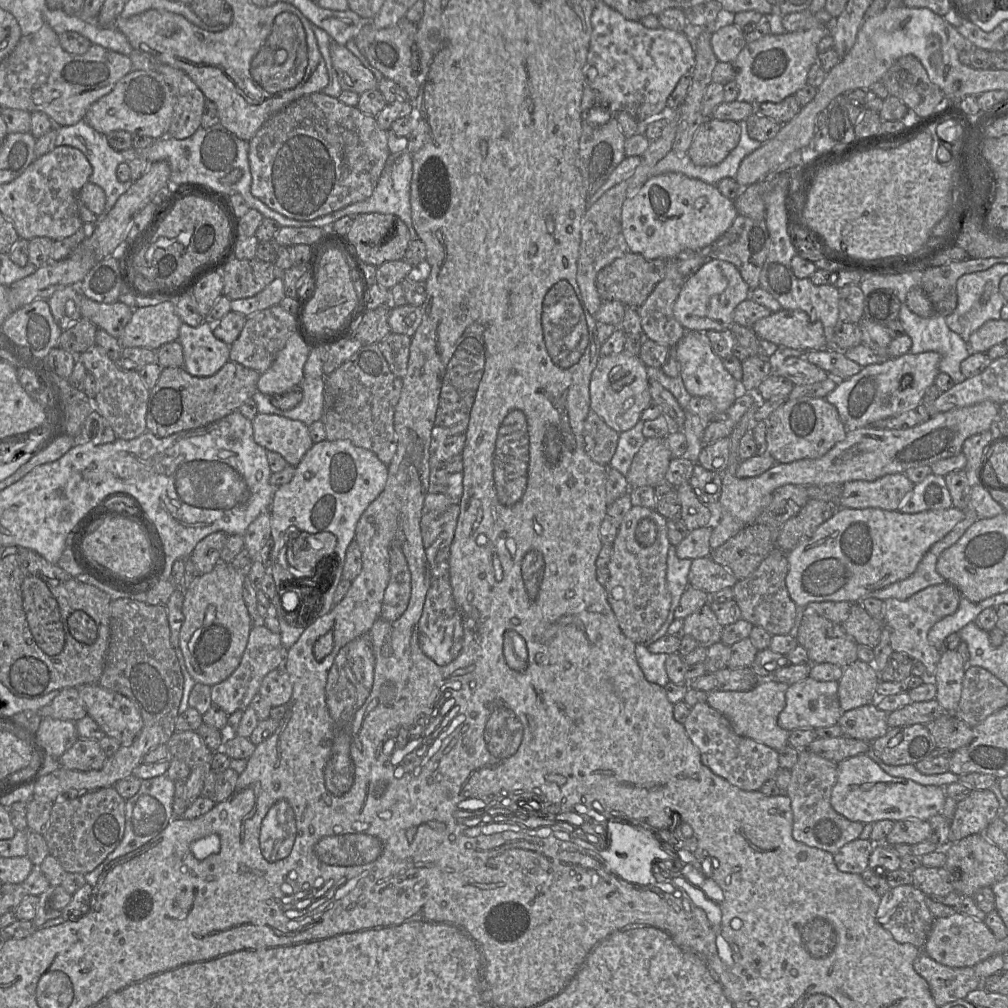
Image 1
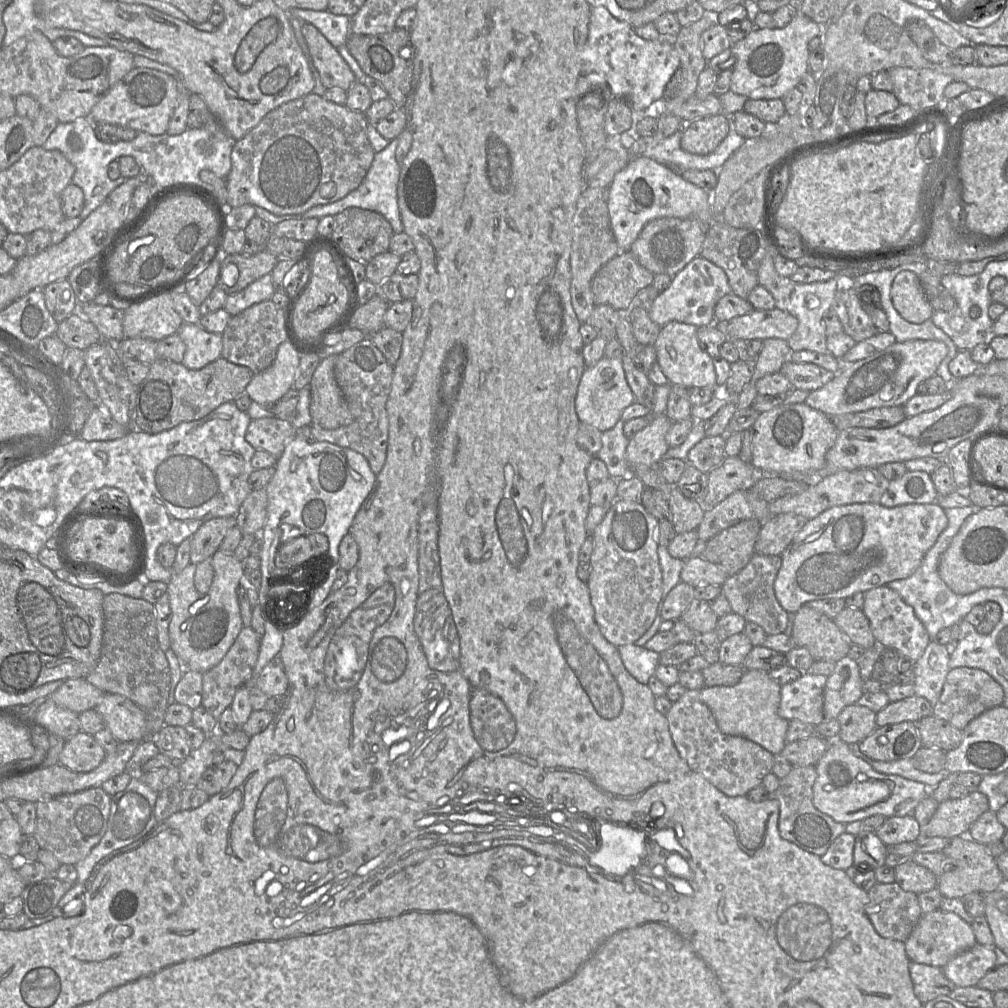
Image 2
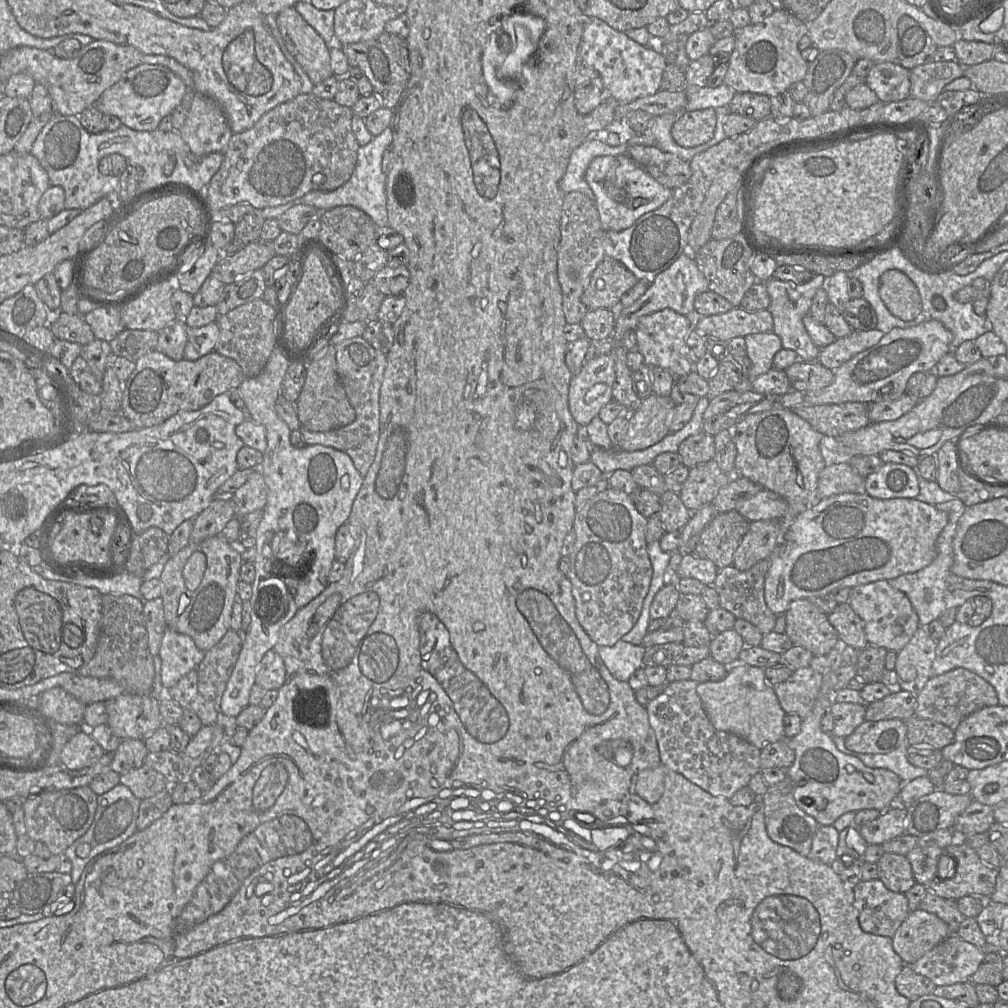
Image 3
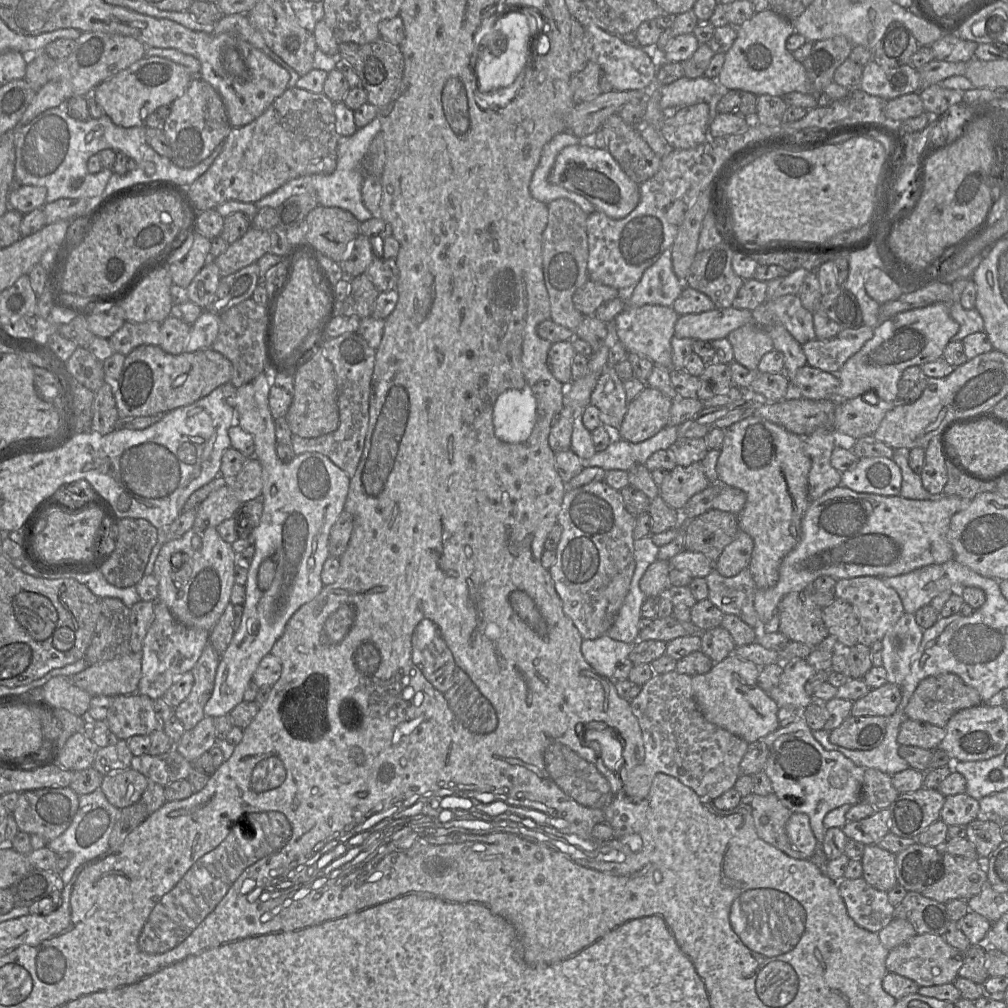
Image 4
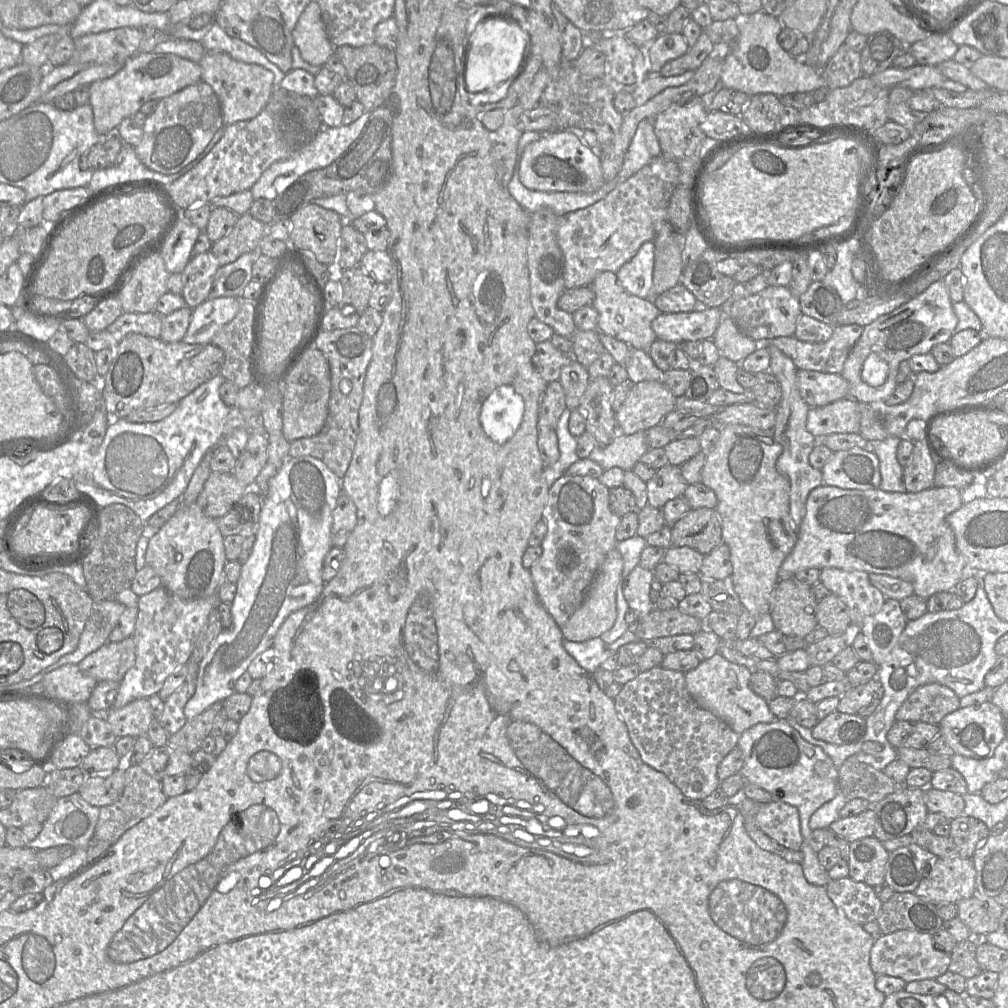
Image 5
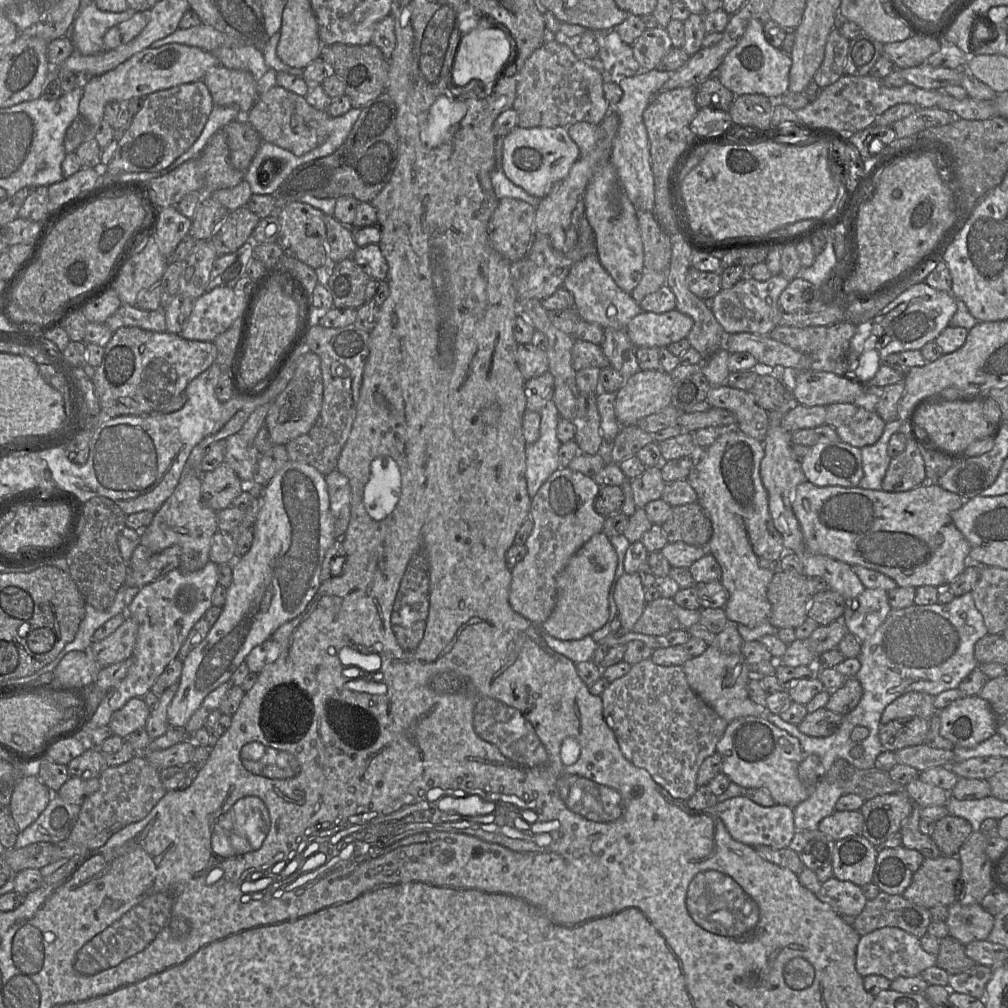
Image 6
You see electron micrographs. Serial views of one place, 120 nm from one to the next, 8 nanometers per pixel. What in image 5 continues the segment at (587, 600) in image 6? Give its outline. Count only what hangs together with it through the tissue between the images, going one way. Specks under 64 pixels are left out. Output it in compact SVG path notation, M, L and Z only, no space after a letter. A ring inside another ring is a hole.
M615 548L611 550L601 565L594 581L587 590L582 605L573 613L561 631L566 641L584 642L600 637L610 630L617 618L616 592L623 572L623 558Z

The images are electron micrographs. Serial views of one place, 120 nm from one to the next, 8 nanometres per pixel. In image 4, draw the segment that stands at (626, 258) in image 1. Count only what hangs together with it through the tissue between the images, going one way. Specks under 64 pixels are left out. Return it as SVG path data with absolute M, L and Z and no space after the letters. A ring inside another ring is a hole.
M589 280L573 295L573 304L584 317L591 316L603 303L620 297L623 292L601 283Z

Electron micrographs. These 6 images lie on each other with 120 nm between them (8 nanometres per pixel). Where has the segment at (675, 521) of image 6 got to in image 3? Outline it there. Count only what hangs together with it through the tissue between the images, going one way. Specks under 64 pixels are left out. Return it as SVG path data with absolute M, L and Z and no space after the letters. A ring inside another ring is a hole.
M735 510L718 513L700 534L693 554L711 560L719 570L732 566L734 554L750 524Z

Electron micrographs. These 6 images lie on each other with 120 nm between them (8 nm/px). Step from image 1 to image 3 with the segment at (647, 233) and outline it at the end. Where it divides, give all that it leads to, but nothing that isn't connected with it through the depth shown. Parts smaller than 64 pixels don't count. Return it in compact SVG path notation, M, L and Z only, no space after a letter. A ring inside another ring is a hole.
M626 154L596 157L585 172L585 180L592 190L605 231L629 228L644 214L661 207L672 195L671 189L657 182Z

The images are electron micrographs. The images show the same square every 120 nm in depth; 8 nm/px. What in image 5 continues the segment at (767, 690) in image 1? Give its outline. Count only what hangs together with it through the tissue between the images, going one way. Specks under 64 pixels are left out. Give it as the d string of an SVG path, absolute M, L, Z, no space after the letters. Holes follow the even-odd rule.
M715 654L693 670L685 673L686 688L695 702L724 721L735 733L741 734L756 724L776 720L768 702L756 695L750 688L753 673L744 666L734 664L720 654Z

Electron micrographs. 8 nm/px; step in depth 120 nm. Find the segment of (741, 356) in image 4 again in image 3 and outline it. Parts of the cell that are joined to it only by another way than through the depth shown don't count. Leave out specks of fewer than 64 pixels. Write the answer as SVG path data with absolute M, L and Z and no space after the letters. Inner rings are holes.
M773 332L751 334L744 337L746 354L751 360L751 369L744 387L750 387L754 379L773 369L773 358L782 349L779 336Z

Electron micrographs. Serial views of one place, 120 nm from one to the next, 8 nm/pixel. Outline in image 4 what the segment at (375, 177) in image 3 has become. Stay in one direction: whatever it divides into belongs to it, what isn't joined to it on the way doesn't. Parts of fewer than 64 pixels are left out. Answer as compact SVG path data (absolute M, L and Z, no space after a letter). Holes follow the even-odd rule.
M376 117L368 125L359 128L352 136L340 137L337 148L337 166L331 174L312 174L294 178L279 187L274 192L255 202L257 208L271 207L276 209L288 198L299 194L311 194L316 197L317 203L324 207L338 207L347 210L360 223L371 219L373 214L365 207L362 200L362 185L364 175L362 160L368 151L371 141L380 132L381 123Z

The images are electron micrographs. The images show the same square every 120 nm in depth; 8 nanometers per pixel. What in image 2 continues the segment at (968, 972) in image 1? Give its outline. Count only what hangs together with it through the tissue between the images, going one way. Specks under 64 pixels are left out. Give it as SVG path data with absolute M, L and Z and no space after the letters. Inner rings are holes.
M910 962L909 971L914 993L923 1004L938 996L949 996L956 988L941 967Z

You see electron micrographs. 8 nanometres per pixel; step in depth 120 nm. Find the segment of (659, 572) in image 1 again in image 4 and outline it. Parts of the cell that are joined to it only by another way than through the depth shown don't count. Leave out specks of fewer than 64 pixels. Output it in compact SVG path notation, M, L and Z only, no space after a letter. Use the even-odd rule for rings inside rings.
M604 481L566 490L557 516L562 535L556 549L556 561L549 568L549 573L565 614L583 639L596 639L607 634L629 592L636 568L633 538L635 522L636 517L626 510L620 492Z

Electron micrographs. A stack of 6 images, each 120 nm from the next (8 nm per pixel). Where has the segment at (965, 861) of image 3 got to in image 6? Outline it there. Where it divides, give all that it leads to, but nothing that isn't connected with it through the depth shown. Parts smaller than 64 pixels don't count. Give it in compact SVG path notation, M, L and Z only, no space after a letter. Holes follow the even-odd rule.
M956 856L925 858L902 895L928 909L948 907L956 902L956 884L960 875L961 862Z

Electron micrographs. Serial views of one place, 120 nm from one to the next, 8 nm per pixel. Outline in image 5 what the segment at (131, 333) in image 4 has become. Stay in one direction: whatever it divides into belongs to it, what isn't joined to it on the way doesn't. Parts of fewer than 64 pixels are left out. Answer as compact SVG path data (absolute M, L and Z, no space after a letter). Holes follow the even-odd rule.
M156 312L126 313L118 317L106 329L108 348L114 348L127 334L137 333L152 338L160 338L162 317Z

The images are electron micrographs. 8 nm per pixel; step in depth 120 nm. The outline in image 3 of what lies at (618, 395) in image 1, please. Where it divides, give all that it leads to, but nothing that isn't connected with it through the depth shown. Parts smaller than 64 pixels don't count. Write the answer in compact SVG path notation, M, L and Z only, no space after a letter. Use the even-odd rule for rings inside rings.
M613 354L584 363L580 372L572 377L568 406L571 416L581 428L587 426L601 408L612 401L615 378Z

